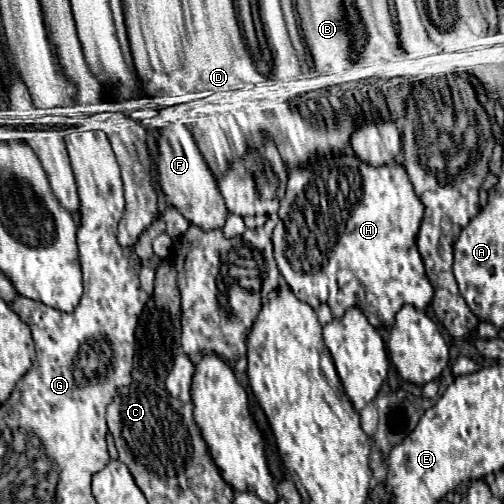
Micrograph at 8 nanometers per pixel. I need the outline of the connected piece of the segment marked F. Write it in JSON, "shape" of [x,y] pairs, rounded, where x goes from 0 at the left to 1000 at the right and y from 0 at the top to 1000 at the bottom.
{"shape":[[[337,248],[317,256],[317,272],[310,284],[310,343],[329,403],[349,411],[377,442],[405,458],[417,458],[421,450],[444,450],[452,431],[444,395],[433,379],[421,339],[413,339],[413,327],[405,323],[405,312],[389,292],[389,280],[381,276],[381,264],[365,248]]]}

